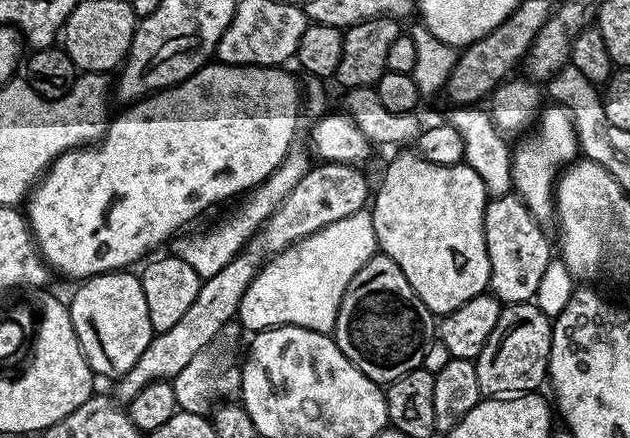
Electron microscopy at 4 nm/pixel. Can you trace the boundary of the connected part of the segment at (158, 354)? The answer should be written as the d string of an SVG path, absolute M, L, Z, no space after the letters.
M324 161L318 165L307 169L305 176L301 176L289 196L285 196L285 200L281 200L281 204L261 223L258 232L243 245L236 258L229 260L229 264L225 264L217 276L200 281L197 300L193 300L185 316L181 316L173 328L152 337L149 348L141 352L141 360L137 360L137 364L133 364L133 368L129 368L129 372L118 379L116 386L119 387L113 394L120 403L131 402L133 396L137 396L137 392L141 392L141 388L150 382L174 380L181 368L186 368L189 360L193 360L193 356L208 349L212 345L211 341L238 315L241 296L245 296L249 284L266 262L288 250L294 242L309 237L329 224L337 224L337 220L345 220L345 216L353 216L368 205L367 178L359 171L362 169L358 165Z

